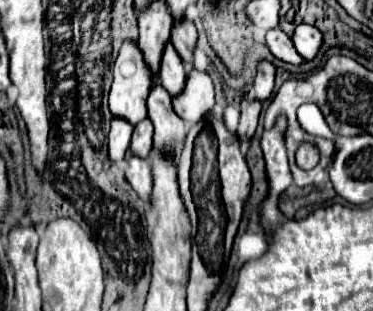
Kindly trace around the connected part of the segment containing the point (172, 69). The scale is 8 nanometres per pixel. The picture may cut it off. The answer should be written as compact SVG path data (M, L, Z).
M173 44L165 46L165 54L161 56L161 74L159 74L159 84L171 94L177 96L183 90L185 84L185 68L175 52Z

